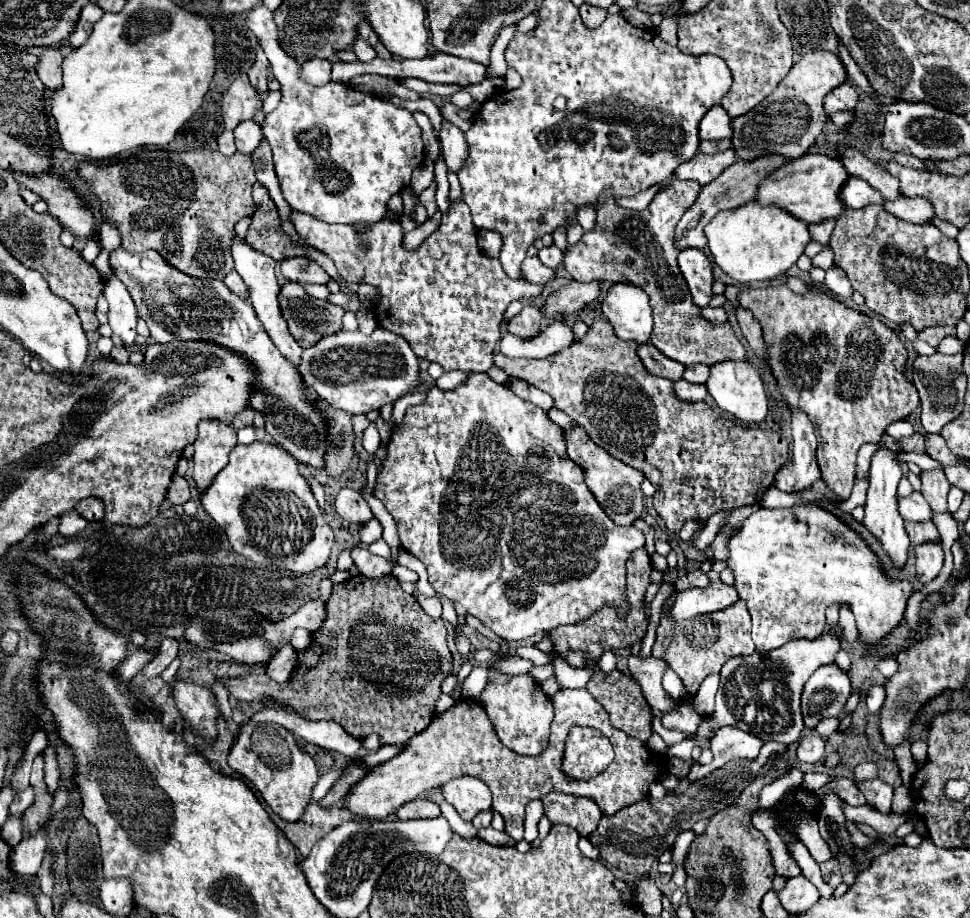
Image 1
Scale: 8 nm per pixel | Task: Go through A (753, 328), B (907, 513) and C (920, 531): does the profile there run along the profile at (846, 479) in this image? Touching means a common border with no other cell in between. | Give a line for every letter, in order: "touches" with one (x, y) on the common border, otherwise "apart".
A: touches (760, 328)
B: apart
C: apart

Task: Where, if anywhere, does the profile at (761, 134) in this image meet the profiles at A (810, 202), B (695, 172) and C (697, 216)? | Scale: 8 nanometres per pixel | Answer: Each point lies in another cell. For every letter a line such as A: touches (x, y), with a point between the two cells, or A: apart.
A: touches (799, 156)
B: touches (734, 152)
C: touches (763, 155)

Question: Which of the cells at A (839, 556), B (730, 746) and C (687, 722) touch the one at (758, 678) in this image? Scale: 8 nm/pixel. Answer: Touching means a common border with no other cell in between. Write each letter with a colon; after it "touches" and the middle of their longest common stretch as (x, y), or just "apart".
A: touches (789, 640)
B: touches (739, 729)
C: touches (699, 725)

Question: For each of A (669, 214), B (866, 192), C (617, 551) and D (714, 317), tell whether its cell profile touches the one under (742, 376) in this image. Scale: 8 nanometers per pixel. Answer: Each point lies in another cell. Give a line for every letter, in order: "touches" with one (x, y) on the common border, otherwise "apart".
A: touches (728, 359)
B: apart
C: apart
D: apart

